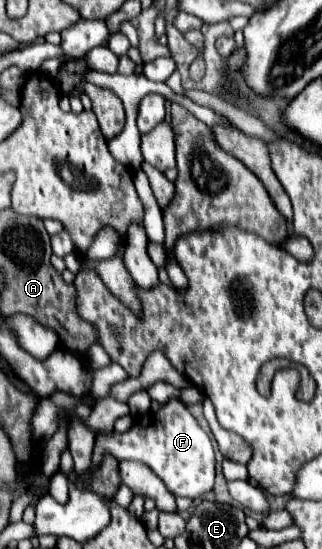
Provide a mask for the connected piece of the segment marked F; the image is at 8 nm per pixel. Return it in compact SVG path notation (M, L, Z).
M171 400L169 404L161 406L157 412L149 412L141 416L131 430L119 434L96 434L92 464L90 470L82 475L72 472L69 481L88 480L91 472L99 466L105 453L110 453L119 461L137 460L148 465L163 482L167 490L175 496L185 496L191 500L201 498L203 494L211 492L215 482L215 454L209 436L197 424L193 414L187 410L185 404Z

